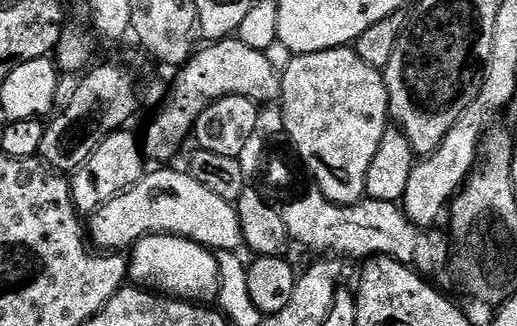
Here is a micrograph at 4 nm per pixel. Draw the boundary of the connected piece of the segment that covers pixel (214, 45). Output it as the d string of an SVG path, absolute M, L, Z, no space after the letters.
M235 36L225 37L222 41L214 41L203 46L205 49L200 50L200 48L193 54L193 57L187 61L183 65L183 67L179 70L180 73L176 77L176 86L171 86L170 92L165 96L162 104L159 106L158 112L160 114L157 115L156 118L152 121L152 126L148 129L148 145L146 141L146 153L149 158L152 157L156 160L156 163L168 163L172 156L176 153L176 148L179 147L180 144L183 143L184 140L189 140L190 134L196 128L196 120L198 119L198 115L202 115L202 111L206 111L206 107L210 107L210 103L212 101L217 101L218 99L222 99L223 97L229 97L230 95L242 95L246 99L250 99L251 101L255 101L257 103L265 103L264 101L273 101L273 103L279 102L280 99L280 74L281 70L279 68L275 69L272 66L272 61L268 58L269 54L262 49L255 49L254 47L246 47L246 43L242 43Z

